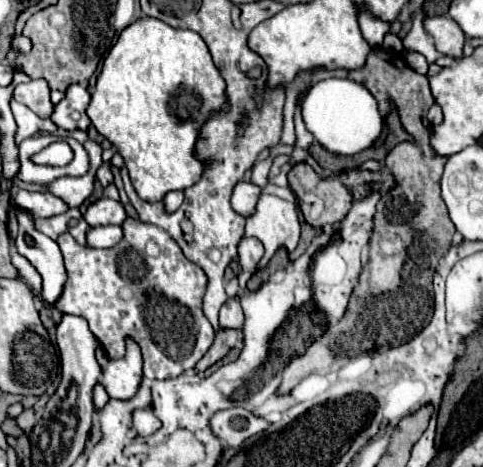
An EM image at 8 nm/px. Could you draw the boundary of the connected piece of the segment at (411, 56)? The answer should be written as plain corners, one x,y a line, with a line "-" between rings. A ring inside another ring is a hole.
406,51
405,61
409,67
421,75
426,75
428,72
428,63
425,57
417,52

